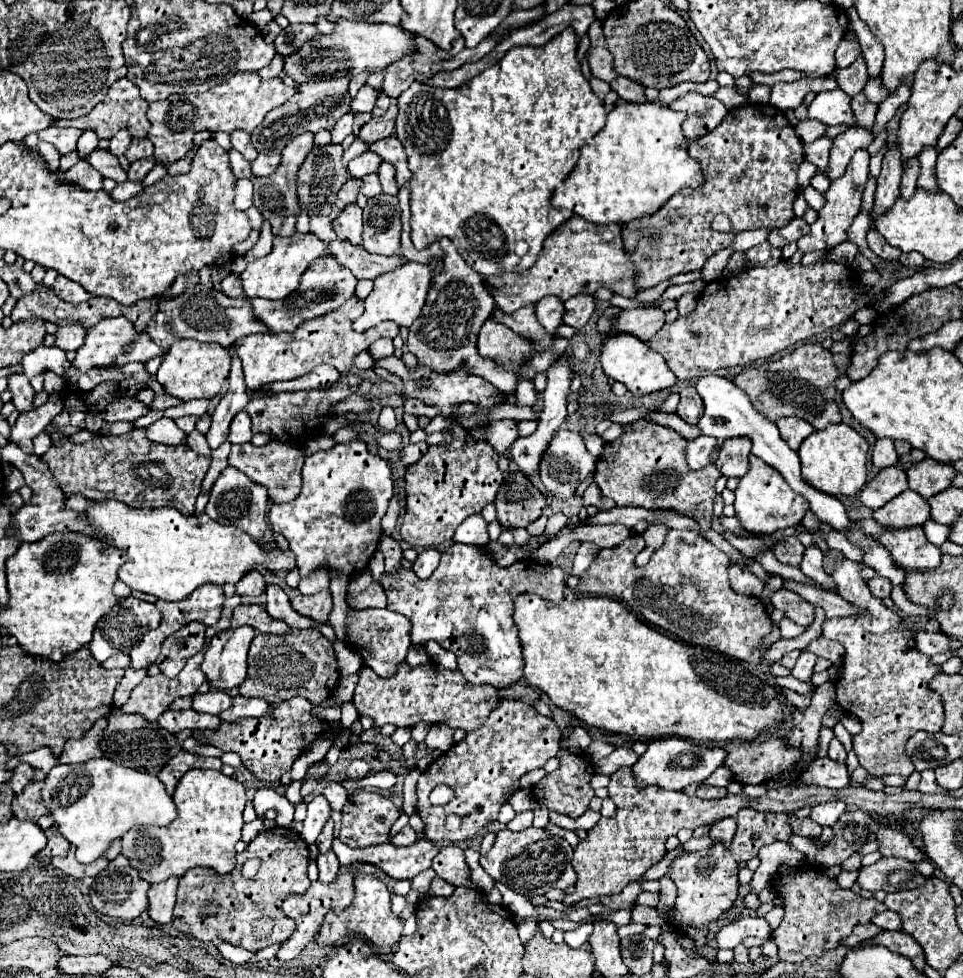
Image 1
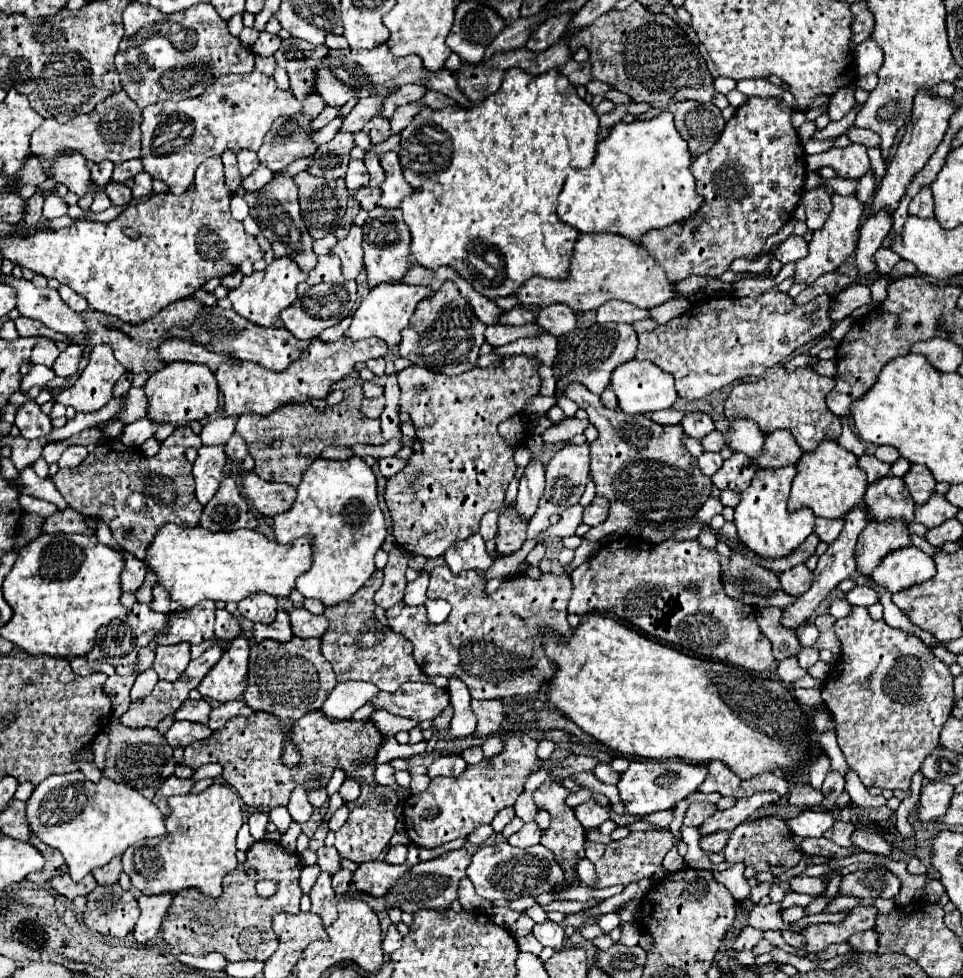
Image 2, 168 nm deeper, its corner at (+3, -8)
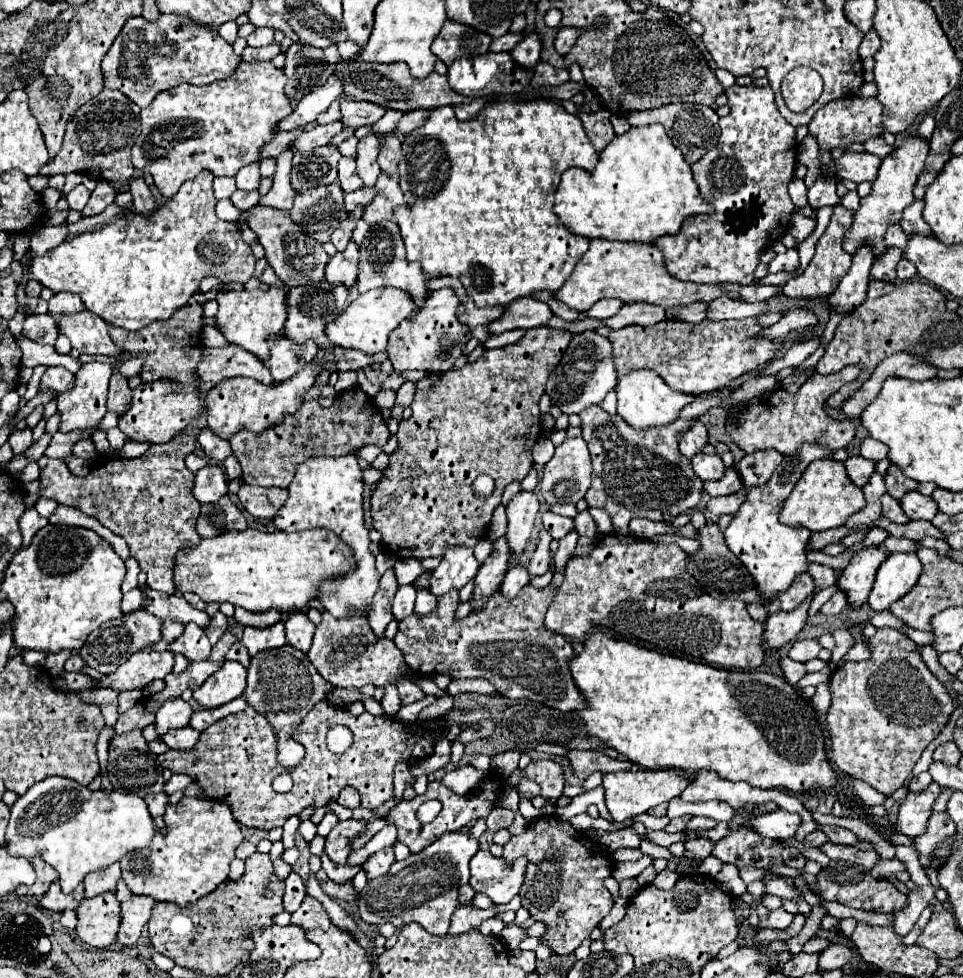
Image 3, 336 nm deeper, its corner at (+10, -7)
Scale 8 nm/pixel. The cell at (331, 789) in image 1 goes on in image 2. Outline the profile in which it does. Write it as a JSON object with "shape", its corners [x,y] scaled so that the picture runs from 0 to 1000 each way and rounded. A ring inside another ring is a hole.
{"shape":[[[354,824],[354,826],[346,832],[346,836],[342,838],[342,849],[344,849],[344,851],[350,851],[350,849],[358,843],[360,834],[362,834],[362,826],[360,826],[360,824]]]}

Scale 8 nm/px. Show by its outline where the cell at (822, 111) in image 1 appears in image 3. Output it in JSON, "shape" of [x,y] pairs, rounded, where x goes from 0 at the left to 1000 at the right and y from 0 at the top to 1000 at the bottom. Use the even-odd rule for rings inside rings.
{"shape":[[[914,138],[912,140],[901,140],[897,144],[897,152],[906,158],[912,158],[912,161],[920,161],[922,156],[926,156],[926,150],[922,150]]]}

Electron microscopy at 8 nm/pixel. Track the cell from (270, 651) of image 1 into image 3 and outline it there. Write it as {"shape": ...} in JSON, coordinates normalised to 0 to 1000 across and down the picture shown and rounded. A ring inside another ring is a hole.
{"shape":[[[295,660],[289,664],[270,666],[260,674],[258,682],[258,702],[255,702],[255,717],[260,723],[264,723],[268,729],[272,729],[280,741],[285,743],[285,749],[289,754],[287,762],[287,776],[293,784],[307,784],[312,776],[316,776],[316,764],[303,756],[305,745],[312,741],[314,733],[336,715],[336,709],[343,707],[345,700],[336,696],[336,692],[328,686],[328,682],[322,678],[320,670],[305,664],[303,660]]]}

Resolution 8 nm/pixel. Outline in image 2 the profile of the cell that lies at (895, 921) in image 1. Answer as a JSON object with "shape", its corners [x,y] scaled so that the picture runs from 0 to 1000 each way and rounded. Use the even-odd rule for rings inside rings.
{"shape":[[[900,951],[896,955],[886,955],[882,961],[880,961],[888,973],[911,973],[911,953],[909,951]]]}

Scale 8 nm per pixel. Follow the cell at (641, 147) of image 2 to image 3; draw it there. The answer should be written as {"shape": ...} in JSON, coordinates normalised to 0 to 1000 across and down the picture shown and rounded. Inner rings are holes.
{"shape":[[[687,128],[654,130],[654,134],[640,138],[623,156],[619,175],[590,173],[584,177],[575,218],[582,226],[598,240],[611,244],[636,244],[636,246],[656,246],[656,248],[677,248],[685,240],[704,238],[708,226],[714,220],[735,218],[739,212],[727,201],[725,189],[719,181],[717,169],[710,165],[708,156],[692,140]]]}

